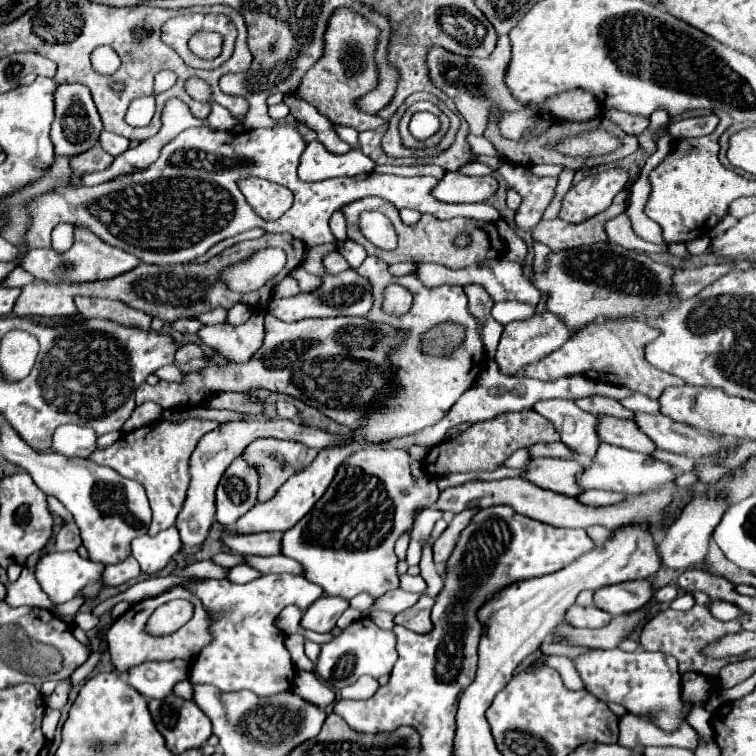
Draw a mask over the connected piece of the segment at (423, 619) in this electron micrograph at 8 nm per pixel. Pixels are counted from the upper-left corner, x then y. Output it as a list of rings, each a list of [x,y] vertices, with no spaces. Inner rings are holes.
[[[423,595],[413,607],[409,607],[407,611],[399,613],[395,617],[397,625],[403,625],[415,633],[429,633],[433,629],[431,623],[431,607],[433,607],[433,599]]]

